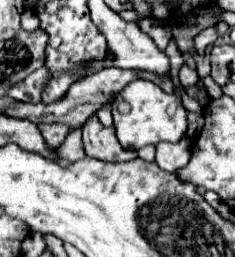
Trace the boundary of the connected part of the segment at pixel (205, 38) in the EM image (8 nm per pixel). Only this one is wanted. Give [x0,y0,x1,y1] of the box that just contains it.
[194,26,218,54]

